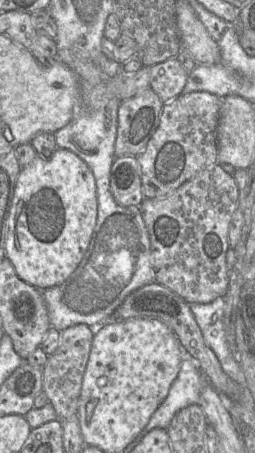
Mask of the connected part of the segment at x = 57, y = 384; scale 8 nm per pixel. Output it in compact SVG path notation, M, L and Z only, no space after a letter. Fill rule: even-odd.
M77 324L61 332L59 345L55 352L48 356L43 366L43 391L49 403L55 409L58 419L67 420L77 416L79 396L83 376L89 359L95 328L86 324Z

